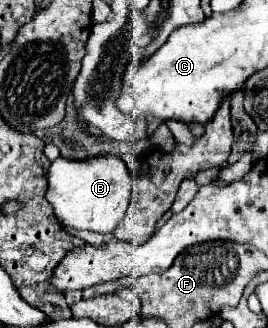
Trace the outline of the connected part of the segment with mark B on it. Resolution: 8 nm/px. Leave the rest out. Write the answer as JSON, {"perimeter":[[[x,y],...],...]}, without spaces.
{"perimeter":[[[57,158],[47,172],[47,200],[51,202],[57,220],[65,228],[81,228],[95,234],[111,234],[125,218],[133,202],[133,178],[123,160],[103,158],[71,162]]]}

